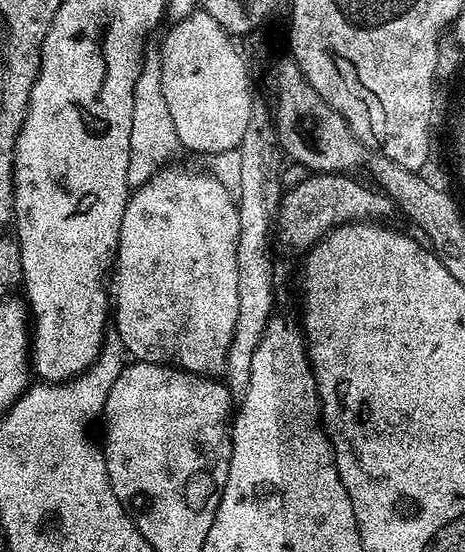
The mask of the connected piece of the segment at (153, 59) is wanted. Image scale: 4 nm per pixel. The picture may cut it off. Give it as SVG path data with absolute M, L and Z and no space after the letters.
M149 42L144 48L144 67L134 82L134 122L130 122L130 166L126 166L129 189L135 190L150 182L161 168L173 163L172 155L181 151L178 130L174 130L174 118L166 107L162 94L162 62L160 50L155 43Z

